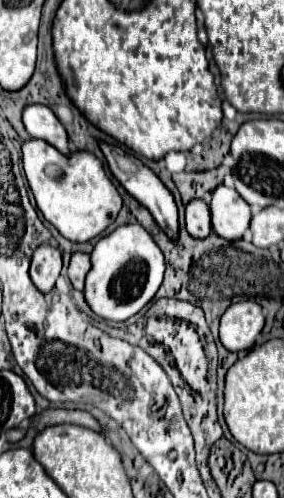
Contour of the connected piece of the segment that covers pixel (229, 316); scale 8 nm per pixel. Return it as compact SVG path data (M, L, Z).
M248 300L230 306L220 318L220 342L226 350L248 350L264 326L262 308Z

